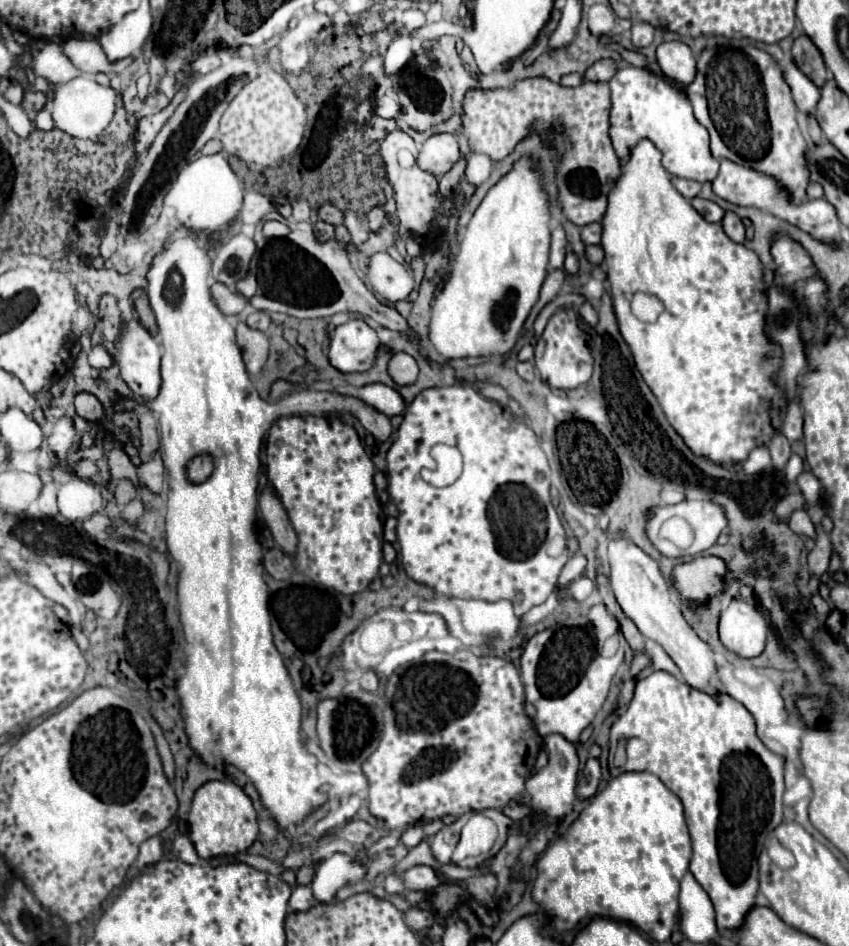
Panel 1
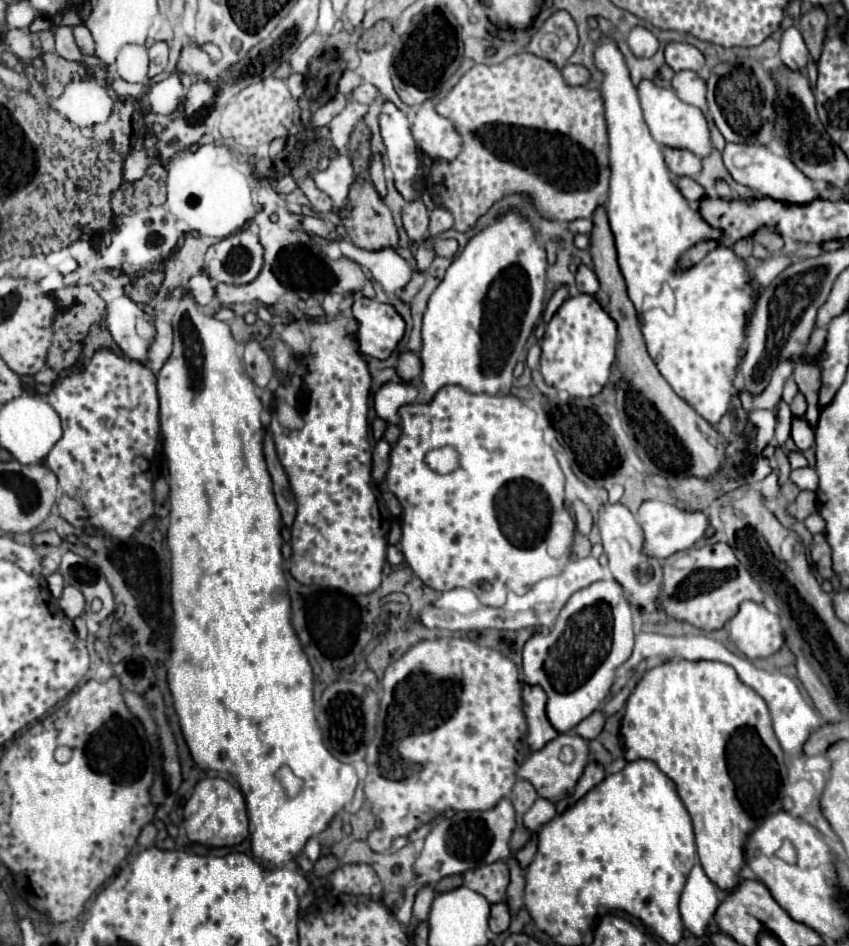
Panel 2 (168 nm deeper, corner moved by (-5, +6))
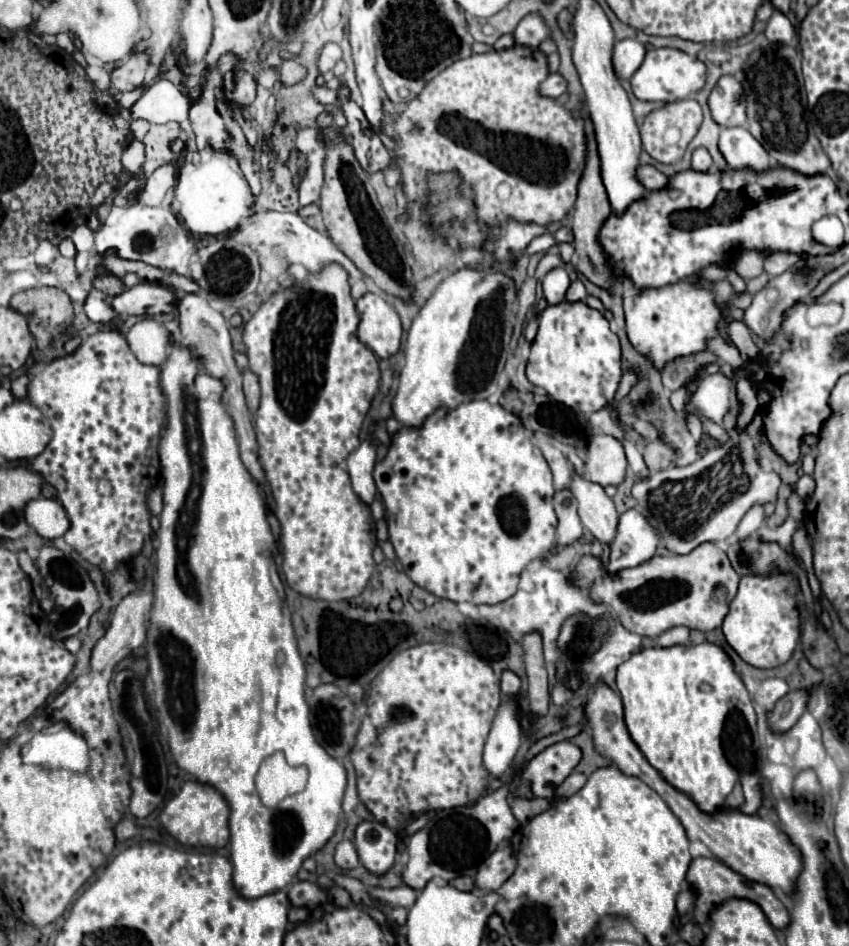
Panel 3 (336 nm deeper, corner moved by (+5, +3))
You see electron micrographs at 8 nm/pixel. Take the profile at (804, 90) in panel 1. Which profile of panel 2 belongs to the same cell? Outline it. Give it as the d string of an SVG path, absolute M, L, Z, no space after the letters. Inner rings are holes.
M790 26L782 32L780 58L786 66L800 66L800 70L806 70L808 48L806 48L804 38L796 26Z

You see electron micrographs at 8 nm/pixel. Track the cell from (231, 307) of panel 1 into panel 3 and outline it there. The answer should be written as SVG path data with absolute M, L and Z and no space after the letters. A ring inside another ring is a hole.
M138 283L136 287L116 295L112 299L112 307L116 313L126 313L126 315L150 315L150 317L166 315L174 313L174 309L170 309L174 293L176 291L166 289L166 285Z

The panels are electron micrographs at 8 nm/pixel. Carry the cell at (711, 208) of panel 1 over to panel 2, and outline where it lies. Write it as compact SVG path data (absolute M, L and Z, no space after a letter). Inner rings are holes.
M678 176L676 186L678 186L680 194L688 200L690 206L698 206L700 198L706 196L706 190L700 184L696 184L692 178L688 178L688 176Z

